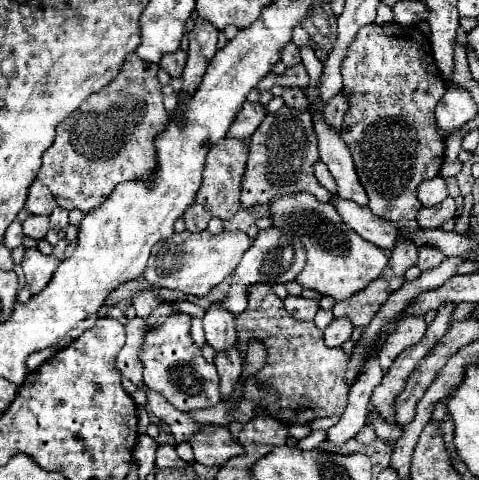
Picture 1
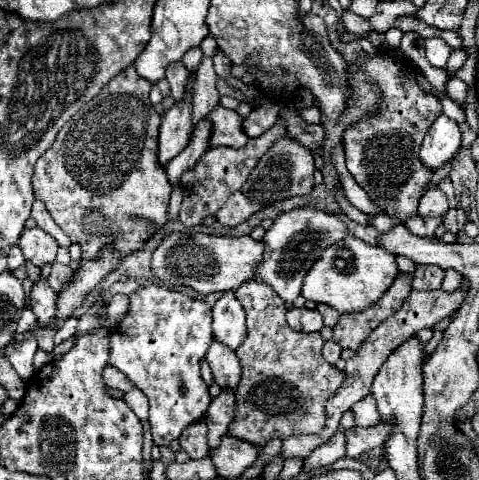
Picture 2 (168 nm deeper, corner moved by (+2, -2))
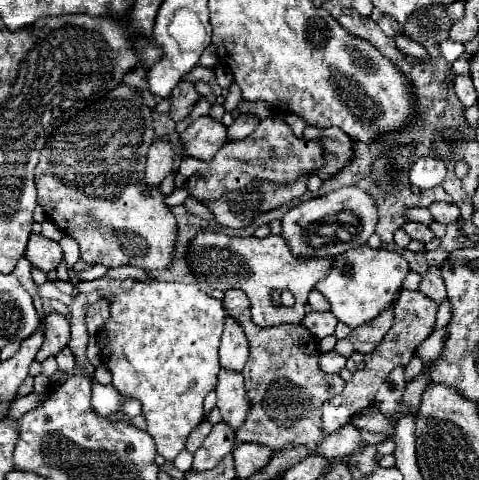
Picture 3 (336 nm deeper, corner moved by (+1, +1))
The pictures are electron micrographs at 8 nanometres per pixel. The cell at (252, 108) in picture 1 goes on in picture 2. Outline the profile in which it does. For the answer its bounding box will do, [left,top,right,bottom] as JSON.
[208,105,248,147]

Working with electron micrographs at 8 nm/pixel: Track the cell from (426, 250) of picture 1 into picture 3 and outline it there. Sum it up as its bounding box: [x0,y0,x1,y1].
[419,266,447,304]

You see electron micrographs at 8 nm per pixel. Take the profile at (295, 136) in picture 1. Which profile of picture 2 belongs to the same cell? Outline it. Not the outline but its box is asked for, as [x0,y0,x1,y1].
[214,137,316,227]

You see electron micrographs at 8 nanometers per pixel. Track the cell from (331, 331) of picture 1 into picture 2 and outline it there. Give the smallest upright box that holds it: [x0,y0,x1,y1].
[322,341,342,365]

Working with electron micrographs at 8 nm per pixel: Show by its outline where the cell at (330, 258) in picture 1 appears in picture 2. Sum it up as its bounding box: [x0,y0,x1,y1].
[302,235,400,313]

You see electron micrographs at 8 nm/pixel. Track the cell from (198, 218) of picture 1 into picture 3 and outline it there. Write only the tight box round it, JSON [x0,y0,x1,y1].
[179,112,323,202]

